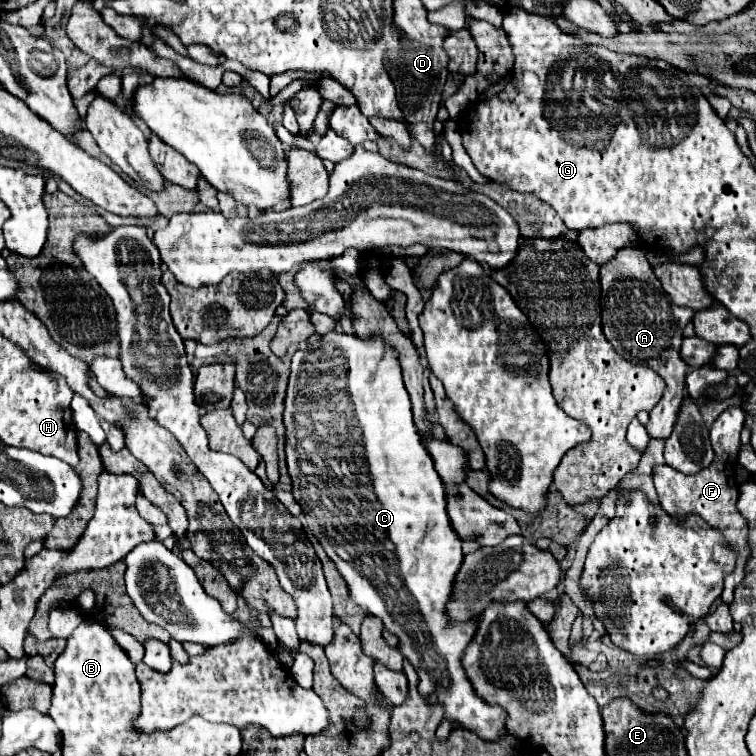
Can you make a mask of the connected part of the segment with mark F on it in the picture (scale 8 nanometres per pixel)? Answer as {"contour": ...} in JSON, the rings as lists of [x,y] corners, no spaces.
{"contour":[[[728,407],[714,423],[710,429],[710,441],[714,447],[714,461],[710,467],[702,469],[696,475],[686,475],[670,465],[656,465],[654,467],[654,487],[658,491],[662,509],[670,513],[674,519],[684,519],[690,513],[698,513],[710,527],[718,527],[726,539],[730,539],[730,547],[738,551],[738,563],[736,571],[726,577],[726,593],[722,593],[724,603],[732,603],[734,597],[734,587],[742,581],[744,577],[744,565],[750,557],[750,547],[748,547],[748,525],[746,519],[738,513],[736,509],[736,499],[738,499],[738,483],[736,483],[736,465],[738,465],[738,449],[740,449],[740,431],[744,427],[744,411],[742,407]]]}

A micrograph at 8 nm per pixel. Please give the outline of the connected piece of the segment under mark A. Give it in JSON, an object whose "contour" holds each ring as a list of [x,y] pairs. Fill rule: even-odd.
{"contour":[[[622,249],[618,255],[602,265],[600,269],[600,283],[602,283],[602,327],[606,339],[614,345],[616,353],[622,355],[630,363],[646,365],[654,369],[666,381],[668,389],[664,391],[662,401],[650,411],[650,423],[646,425],[650,437],[670,437],[674,429],[674,419],[678,419],[678,407],[682,407],[684,387],[686,387],[686,373],[688,365],[682,361],[680,345],[684,339],[684,327],[694,317],[694,311],[686,307],[676,307],[672,311],[672,301],[662,291],[652,265],[648,259],[636,249]]]}

